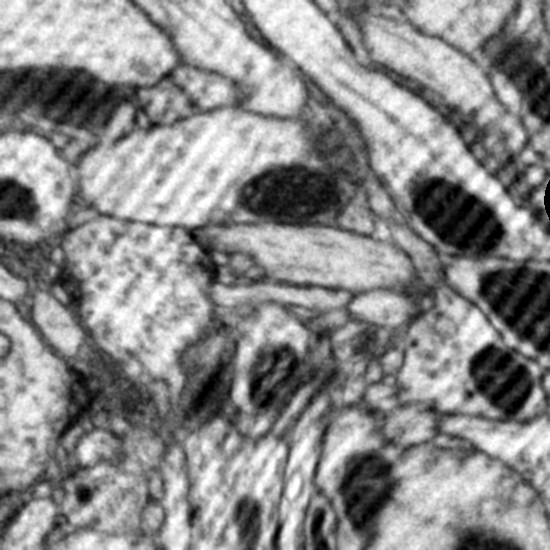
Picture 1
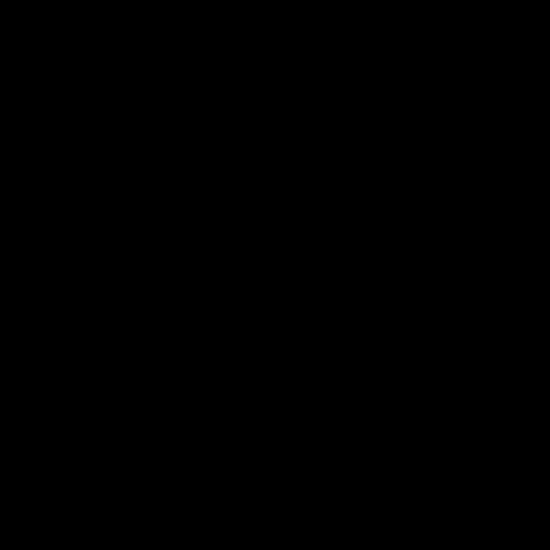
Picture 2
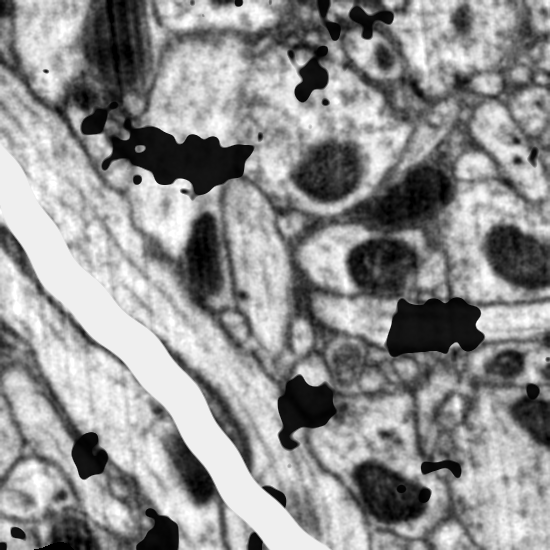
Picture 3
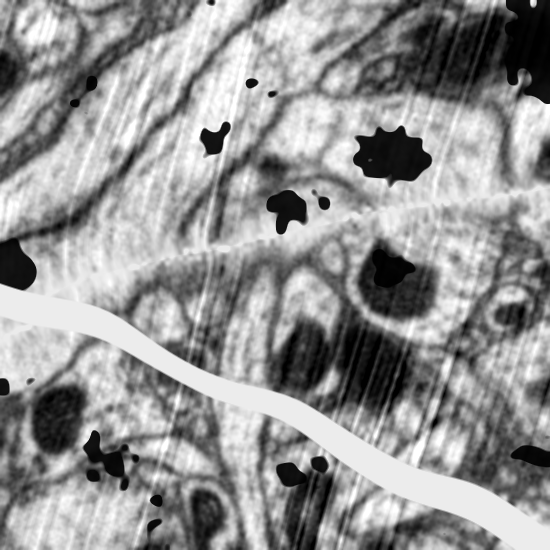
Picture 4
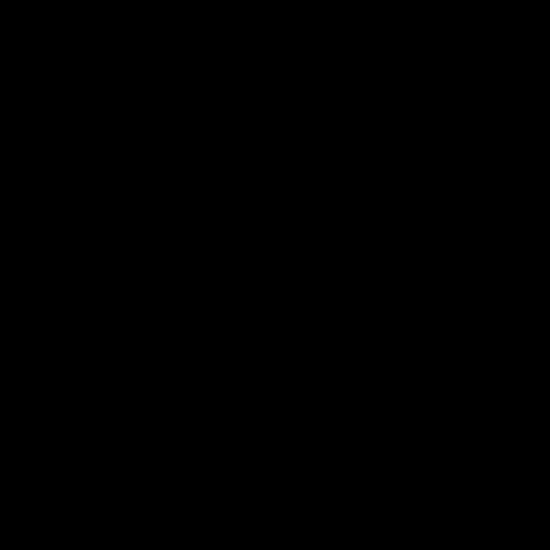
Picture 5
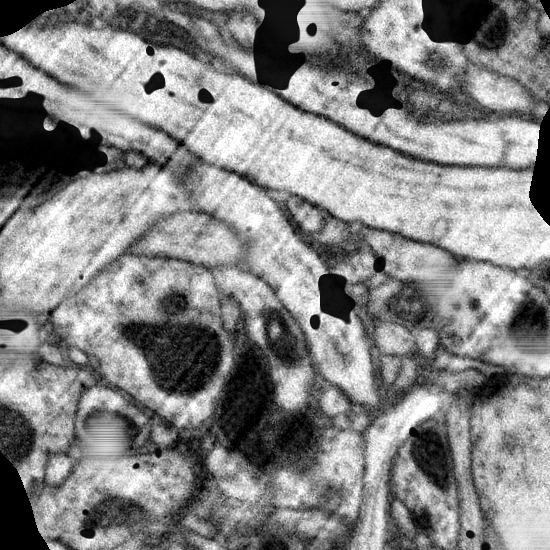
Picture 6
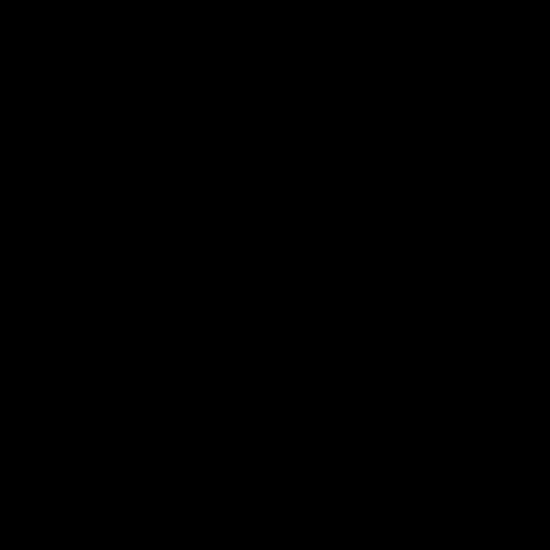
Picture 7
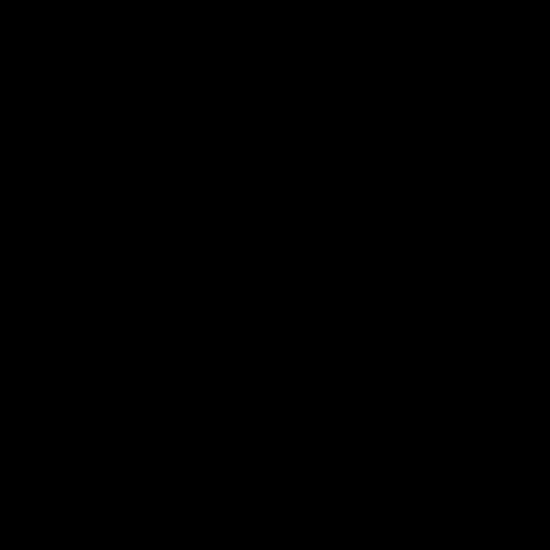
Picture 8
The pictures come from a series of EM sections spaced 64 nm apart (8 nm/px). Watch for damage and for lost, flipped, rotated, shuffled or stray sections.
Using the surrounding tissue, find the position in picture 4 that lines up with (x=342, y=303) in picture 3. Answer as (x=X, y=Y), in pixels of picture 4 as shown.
(x=255, y=347)

